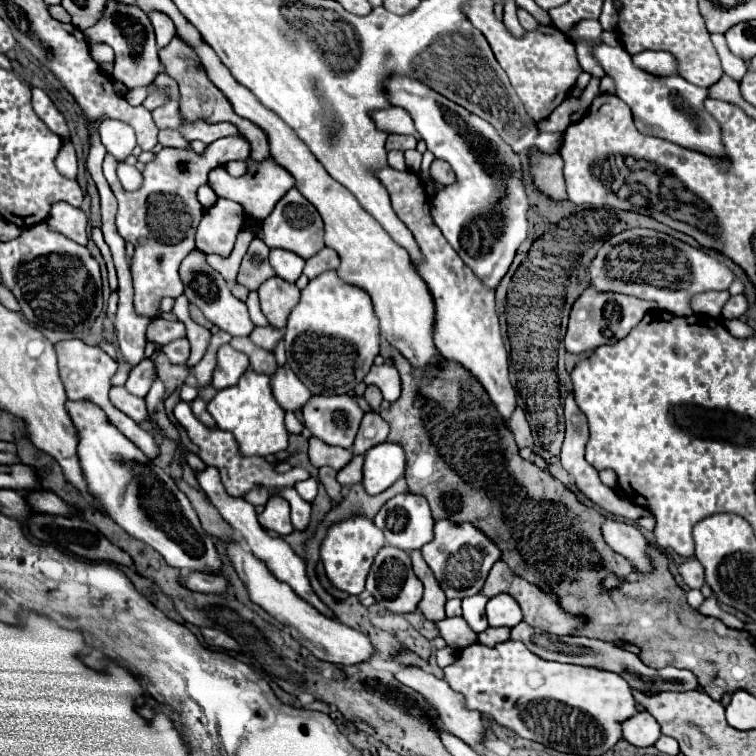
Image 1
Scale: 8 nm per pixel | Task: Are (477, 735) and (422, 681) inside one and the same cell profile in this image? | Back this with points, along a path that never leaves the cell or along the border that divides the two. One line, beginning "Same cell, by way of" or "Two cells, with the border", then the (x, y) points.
Same cell, by way of (456, 718)

